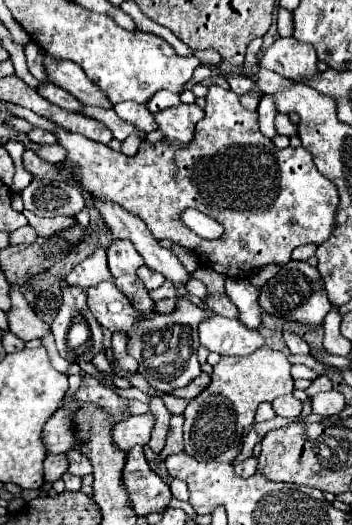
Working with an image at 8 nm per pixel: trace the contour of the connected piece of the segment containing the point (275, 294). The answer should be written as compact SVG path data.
M290 260L272 280L268 280L260 288L260 308L272 316L282 316L288 322L298 322L308 328L320 328L324 316L332 310L332 304L328 302L318 270L308 262Z

